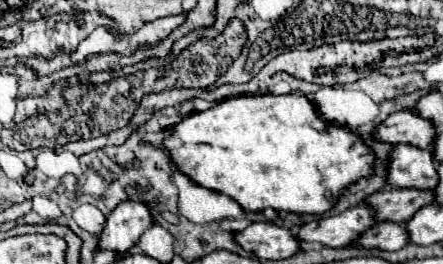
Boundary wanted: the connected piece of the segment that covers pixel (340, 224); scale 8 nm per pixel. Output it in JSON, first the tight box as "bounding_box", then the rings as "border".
{"bounding_box":[295,204,377,248],"border":[[[359,204],[337,216],[307,222],[307,224],[299,226],[295,236],[301,242],[319,242],[327,248],[343,248],[343,246],[355,242],[359,238],[359,234],[363,234],[365,230],[369,230],[375,224],[377,222],[373,218],[373,212],[367,206]]]}

